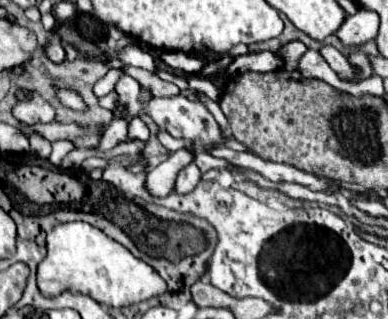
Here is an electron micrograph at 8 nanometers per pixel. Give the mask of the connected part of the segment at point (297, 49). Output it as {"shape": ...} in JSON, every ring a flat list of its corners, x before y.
{"shape":[[289,41,289,43,281,45,281,47,275,51,275,55,283,59,285,69,295,71,295,69,299,69,299,59,301,59,301,55,303,55,305,51,307,51,307,47,305,47,301,41]]}

